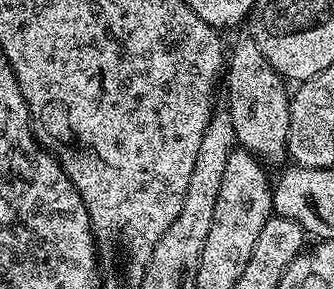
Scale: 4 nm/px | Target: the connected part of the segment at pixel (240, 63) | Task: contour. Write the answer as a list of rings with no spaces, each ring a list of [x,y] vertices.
[[[244,36],[236,40],[232,50],[230,47],[229,57],[225,62],[225,82],[226,78],[231,95],[228,96],[225,106],[233,116],[236,143],[250,154],[254,154],[263,164],[286,159],[291,107],[289,86],[283,75],[271,67],[269,60],[265,60],[254,38]]]

